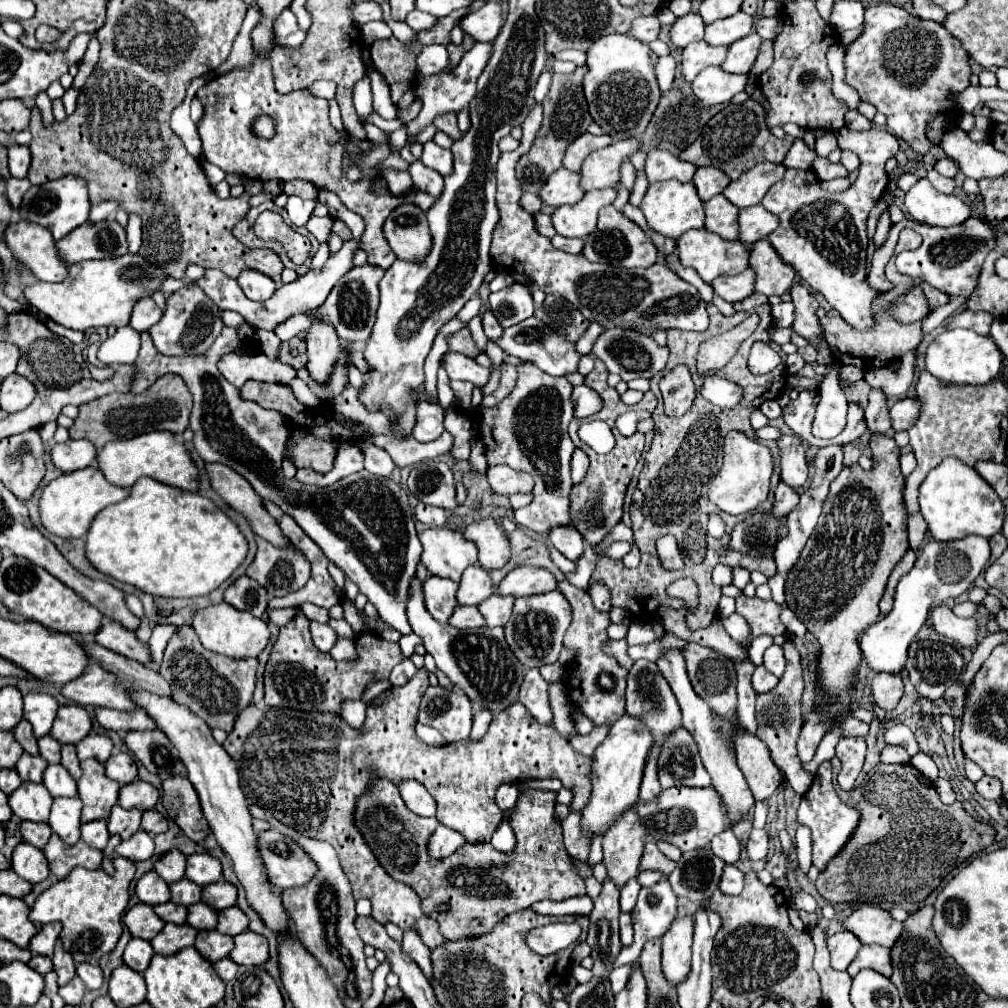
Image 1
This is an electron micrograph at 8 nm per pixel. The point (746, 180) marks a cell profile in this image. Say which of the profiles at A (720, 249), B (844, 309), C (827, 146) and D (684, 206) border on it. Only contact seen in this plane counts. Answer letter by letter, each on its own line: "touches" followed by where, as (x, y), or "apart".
A: apart
B: touches (773, 184)
C: apart
D: apart

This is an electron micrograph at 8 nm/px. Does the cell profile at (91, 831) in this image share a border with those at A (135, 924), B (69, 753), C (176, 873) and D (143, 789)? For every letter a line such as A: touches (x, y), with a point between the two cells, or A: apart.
A: apart
B: apart
C: apart
D: apart

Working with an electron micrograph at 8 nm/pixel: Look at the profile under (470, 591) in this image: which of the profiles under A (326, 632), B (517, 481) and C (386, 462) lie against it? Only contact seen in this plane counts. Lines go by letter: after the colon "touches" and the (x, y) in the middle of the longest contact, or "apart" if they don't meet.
A: apart
B: apart
C: apart

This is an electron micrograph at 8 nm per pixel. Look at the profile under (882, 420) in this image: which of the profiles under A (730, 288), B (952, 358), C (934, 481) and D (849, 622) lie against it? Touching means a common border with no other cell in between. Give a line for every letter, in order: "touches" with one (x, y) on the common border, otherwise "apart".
A: apart
B: apart
C: apart
D: touches (879, 434)

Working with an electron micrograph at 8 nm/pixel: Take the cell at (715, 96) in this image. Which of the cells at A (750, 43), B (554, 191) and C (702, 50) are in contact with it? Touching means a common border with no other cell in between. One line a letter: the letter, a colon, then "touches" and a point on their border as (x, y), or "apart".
A: touches (731, 72)
B: apart
C: touches (705, 68)

